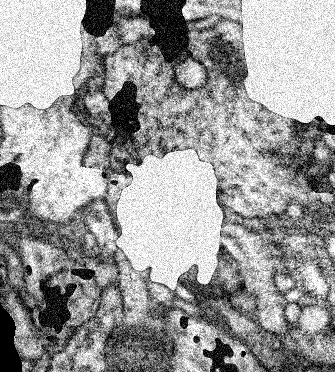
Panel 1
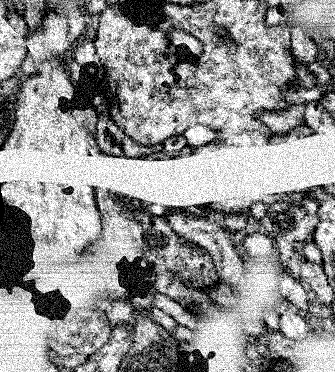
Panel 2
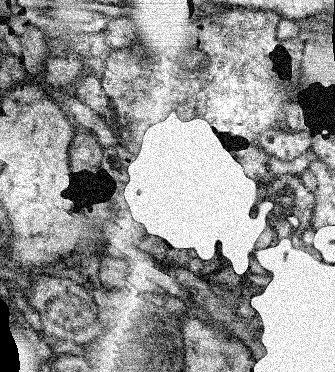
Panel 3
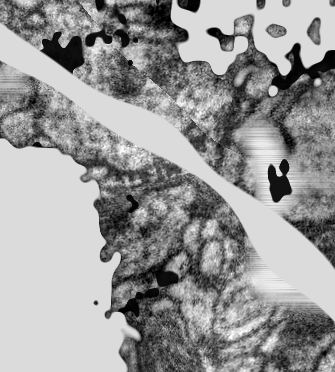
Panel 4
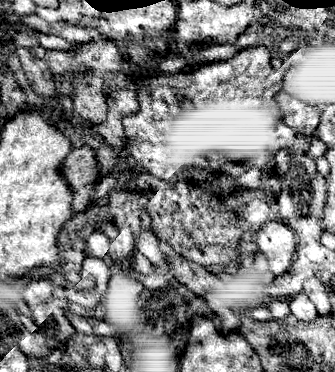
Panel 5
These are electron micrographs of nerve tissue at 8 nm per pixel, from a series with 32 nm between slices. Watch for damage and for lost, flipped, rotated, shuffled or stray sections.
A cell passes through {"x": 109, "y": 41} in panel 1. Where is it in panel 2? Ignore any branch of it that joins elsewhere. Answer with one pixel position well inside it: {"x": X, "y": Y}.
{"x": 97, "y": 4}

